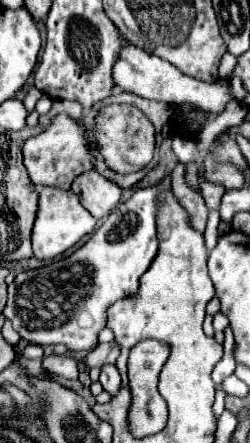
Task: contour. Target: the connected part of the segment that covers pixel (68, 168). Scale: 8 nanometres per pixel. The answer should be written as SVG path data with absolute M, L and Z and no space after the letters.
M61 113L61 115L55 115L51 119L51 125L43 133L25 141L23 163L29 171L31 181L37 187L49 185L49 187L59 187L59 189L69 189L75 177L79 177L81 173L85 173L89 169L95 169L93 167L95 155L89 147L85 127L79 123L81 123L81 119L73 119L65 113Z

